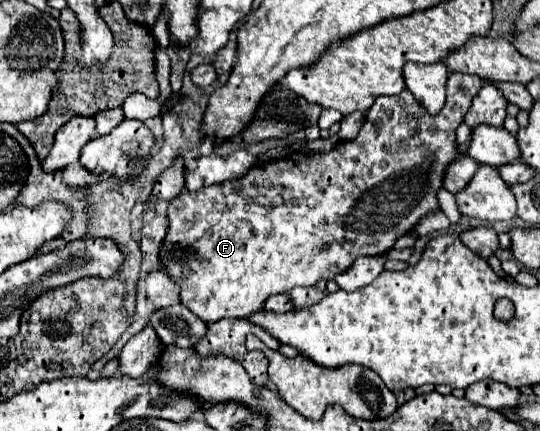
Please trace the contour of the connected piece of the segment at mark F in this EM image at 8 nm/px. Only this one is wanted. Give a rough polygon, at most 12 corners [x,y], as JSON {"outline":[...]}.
{"outline":[[380,96],[330,152],[178,194],[160,246],[208,324],[386,254],[438,210],[452,134]]}

